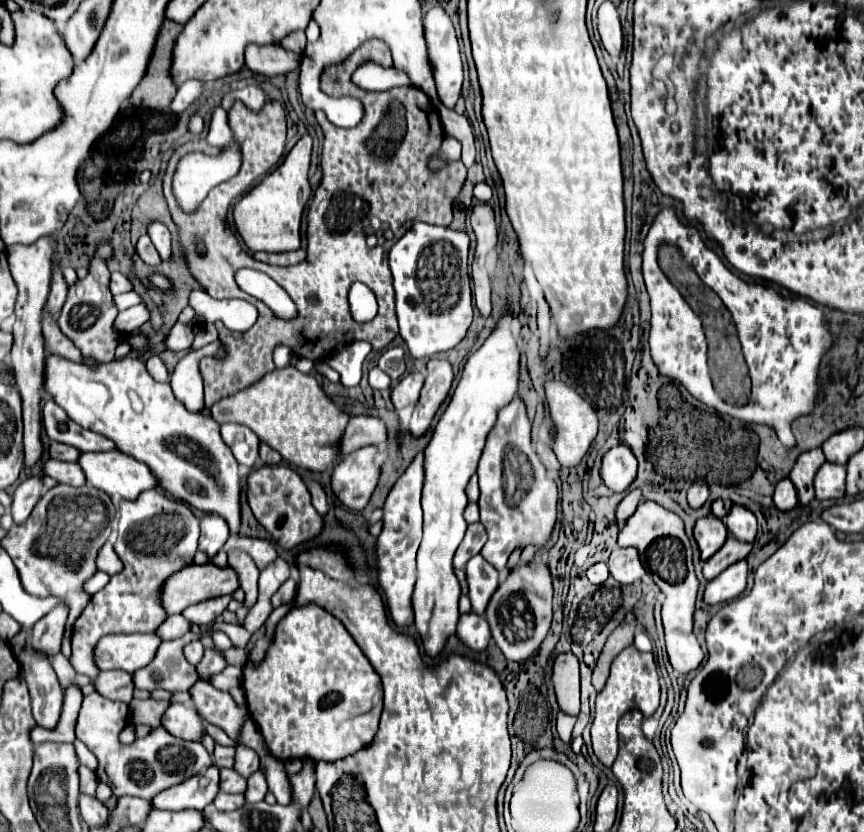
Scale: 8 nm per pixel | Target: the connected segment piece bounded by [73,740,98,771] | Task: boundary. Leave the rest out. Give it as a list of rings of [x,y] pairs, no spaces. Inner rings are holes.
[[[75,740],[73,742],[75,744],[75,750],[77,750],[77,756],[79,756],[79,760],[85,764],[88,768],[93,771],[96,771],[98,767],[98,760],[87,750],[87,746],[83,744],[83,742],[79,742],[79,740]]]

